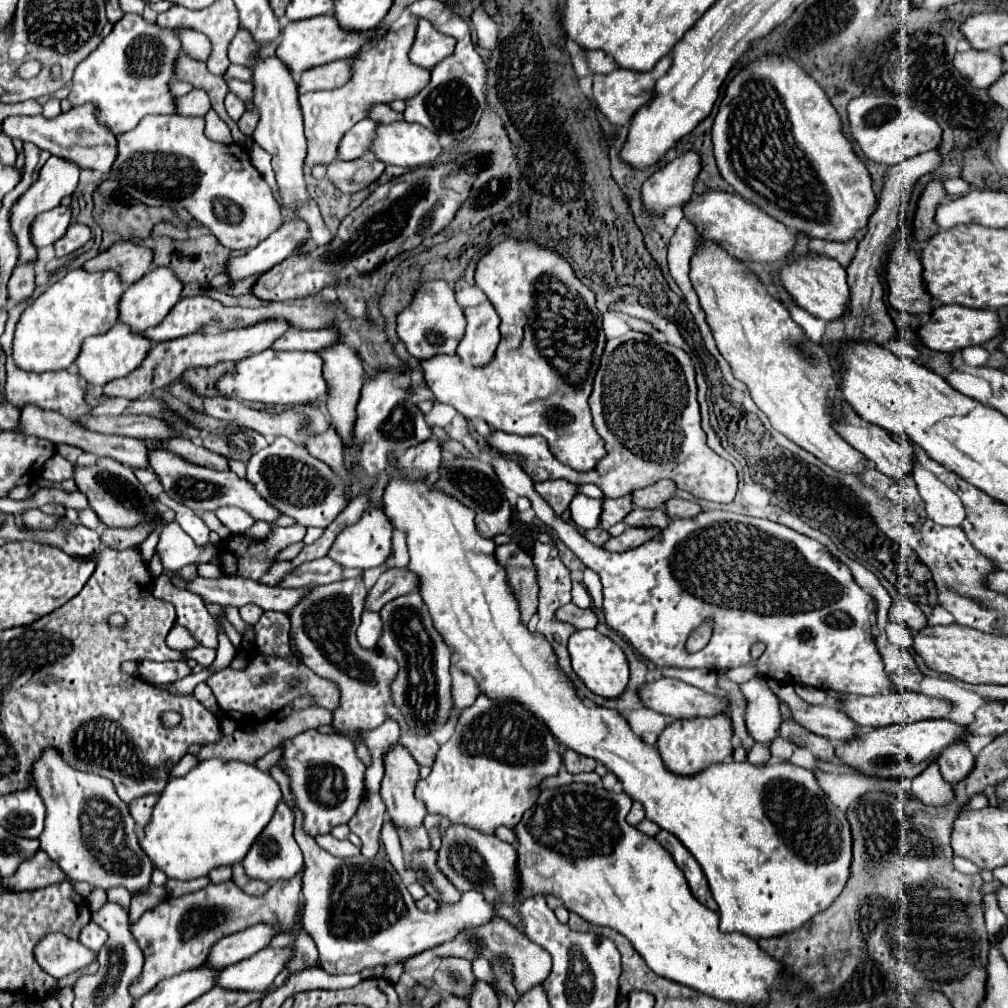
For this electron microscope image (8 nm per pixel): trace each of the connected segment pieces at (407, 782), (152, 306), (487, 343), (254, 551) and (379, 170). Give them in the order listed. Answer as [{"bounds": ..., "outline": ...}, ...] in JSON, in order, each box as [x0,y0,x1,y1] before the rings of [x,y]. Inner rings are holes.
[{"bounds":[379,743,427,831],"outline":[[[397,743],[383,755],[383,767],[385,767],[385,775],[381,781],[379,795],[387,807],[387,815],[389,815],[391,823],[397,829],[407,829],[407,831],[421,827],[423,819],[427,817],[427,809],[425,809],[425,803],[415,797],[415,783],[419,779],[419,769],[421,769],[419,763],[413,759],[413,755],[409,753],[409,749],[405,745]]]},{"bounds":[119,267,183,333],"outline":[[[167,267],[151,269],[137,283],[129,285],[127,291],[121,295],[121,301],[119,301],[119,321],[129,325],[133,333],[143,333],[149,327],[159,325],[167,317],[167,313],[173,309],[173,305],[179,301],[181,289],[183,289],[181,281]]]},{"bounds":[457,301,499,367],"outline":[[[483,301],[475,307],[465,309],[467,327],[465,337],[457,347],[457,355],[463,363],[481,367],[493,359],[499,343],[499,313],[491,301]]]},{"bounds":[219,525,305,579],"outline":[[[271,525],[271,533],[265,539],[251,539],[247,535],[229,535],[227,539],[221,539],[219,543],[219,567],[225,575],[239,575],[247,579],[259,579],[277,563],[277,555],[287,547],[305,537],[303,525],[291,525],[291,527],[279,527]]]},{"bounds":[327,159,385,193],"outline":[[[355,159],[329,163],[327,175],[343,193],[357,193],[375,183],[385,171],[385,163],[379,159]]]}]

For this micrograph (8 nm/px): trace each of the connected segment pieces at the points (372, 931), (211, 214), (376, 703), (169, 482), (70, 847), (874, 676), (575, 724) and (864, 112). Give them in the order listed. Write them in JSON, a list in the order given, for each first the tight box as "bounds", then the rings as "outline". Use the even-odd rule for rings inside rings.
[{"bounds":[269,765,495,975],"outline":[[[277,765],[269,771],[280,786],[283,801],[295,811],[295,839],[305,855],[303,925],[309,935],[317,935],[319,969],[325,973],[345,975],[361,973],[367,967],[395,965],[453,939],[465,927],[487,923],[495,915],[493,905],[479,891],[465,891],[457,905],[439,905],[437,913],[423,913],[415,907],[415,901],[387,859],[365,859],[363,855],[339,859],[329,855],[301,829],[301,811],[297,811],[289,795],[287,775]]]},{"bounds":[113,115,281,249],"outline":[[[149,115],[125,135],[117,137],[117,163],[113,163],[115,179],[125,191],[145,205],[181,205],[195,221],[207,225],[217,241],[227,249],[251,249],[267,239],[281,225],[281,211],[273,197],[271,187],[263,181],[259,171],[251,165],[247,149],[239,145],[219,145],[203,135],[203,117],[181,117],[181,115]]]},{"bounds":[289,577,405,767],"outline":[[[363,577],[343,579],[329,585],[317,585],[289,611],[289,619],[291,619],[289,633],[291,633],[291,641],[295,643],[293,653],[299,657],[299,661],[319,677],[325,677],[339,687],[341,697],[339,697],[339,707],[333,711],[331,727],[337,733],[347,735],[355,743],[357,757],[369,767],[371,755],[369,749],[365,747],[363,733],[377,729],[387,717],[397,719],[403,731],[405,731],[405,723],[401,723],[401,715],[397,715],[397,709],[393,707],[389,695],[389,683],[393,681],[399,669],[397,661],[383,657],[377,649],[371,651],[361,649],[355,639],[355,629],[361,621],[365,595],[367,589],[363,585]]]},{"bounds":[149,449,281,523],"outline":[[[161,449],[153,451],[149,455],[149,461],[151,461],[153,471],[159,475],[161,485],[167,491],[167,495],[171,495],[175,501],[187,505],[193,511],[215,511],[217,507],[233,505],[233,507],[247,511],[253,519],[267,521],[267,523],[275,523],[277,517],[281,515],[271,503],[261,499],[261,495],[257,493],[253,483],[249,483],[247,479],[241,479],[233,471],[213,471],[207,467],[185,463],[185,459],[173,455],[169,451],[161,451]]]},{"bounds":[31,747,153,895],"outline":[[[55,747],[43,749],[41,757],[33,763],[31,779],[31,785],[39,791],[47,807],[45,831],[39,837],[41,849],[71,881],[85,881],[105,891],[125,887],[131,895],[149,889],[153,865],[149,857],[143,859],[135,821],[109,779],[71,767]]]},{"bounds":[489,451,895,695],"outline":[[[489,451],[491,455],[491,463],[497,471],[497,477],[501,479],[501,483],[515,491],[517,495],[523,495],[527,497],[531,503],[533,503],[533,511],[537,513],[537,519],[545,523],[547,529],[553,531],[553,535],[563,541],[583,563],[585,567],[593,569],[599,577],[601,577],[601,583],[603,583],[603,613],[605,613],[605,621],[607,625],[611,625],[611,629],[615,629],[617,633],[621,633],[623,637],[627,637],[627,641],[645,657],[649,659],[651,663],[655,663],[659,669],[663,667],[681,667],[681,669],[695,669],[695,667],[703,667],[703,669],[711,669],[711,671],[723,671],[723,669],[733,669],[733,667],[741,667],[745,663],[751,663],[751,647],[755,643],[765,643],[765,651],[763,651],[763,657],[761,661],[757,663],[761,667],[761,671],[769,673],[771,679],[779,679],[779,681],[785,681],[785,683],[801,683],[801,685],[811,685],[811,687],[817,687],[817,689],[823,689],[823,691],[839,691],[839,693],[859,693],[859,695],[877,695],[877,693],[891,693],[895,689],[895,683],[893,679],[889,677],[889,673],[885,671],[885,663],[881,659],[881,653],[875,645],[875,625],[877,625],[877,601],[873,597],[869,597],[867,593],[861,591],[861,587],[855,583],[851,571],[837,559],[833,557],[819,541],[813,541],[785,525],[779,525],[779,523],[773,523],[773,521],[765,521],[765,519],[757,519],[757,517],[747,517],[747,515],[737,515],[737,513],[731,513],[731,511],[703,511],[701,515],[693,517],[693,519],[673,519],[669,523],[667,529],[663,529],[655,539],[643,543],[641,547],[637,549],[629,549],[629,551],[623,551],[623,553],[611,553],[603,547],[597,547],[593,545],[591,541],[587,541],[573,525],[569,525],[567,521],[563,521],[551,507],[549,503],[535,491],[535,483],[533,479],[513,461],[507,461],[503,459],[499,453],[493,453]],[[705,621],[711,621],[713,625],[713,633],[711,633],[711,639],[707,643],[705,649],[701,649],[699,653],[687,653],[685,651],[685,641],[689,637],[689,633],[703,625]]]},{"bounds":[383,473,851,939],"outline":[[[397,473],[391,477],[389,485],[385,487],[383,491],[383,513],[387,515],[387,519],[391,521],[391,525],[399,531],[405,533],[405,541],[407,541],[407,549],[409,549],[409,565],[407,569],[417,575],[419,579],[419,595],[431,615],[431,621],[433,621],[433,627],[437,629],[437,633],[443,637],[443,641],[447,643],[449,649],[453,649],[453,653],[457,653],[457,669],[461,673],[467,673],[471,675],[477,685],[479,685],[479,691],[483,695],[487,695],[489,699],[493,701],[515,701],[519,705],[525,707],[525,711],[529,711],[531,715],[535,715],[551,733],[553,737],[563,743],[567,749],[573,749],[575,753],[583,755],[583,757],[591,757],[599,763],[603,763],[611,773],[615,773],[615,777],[623,783],[623,791],[635,799],[635,801],[641,801],[641,805],[645,807],[645,813],[647,813],[647,819],[651,819],[653,823],[657,823],[661,829],[673,833],[689,851],[691,855],[697,859],[697,863],[701,865],[707,881],[709,881],[709,887],[711,887],[711,893],[713,893],[713,899],[717,901],[719,905],[719,915],[721,915],[721,931],[739,931],[739,933],[745,933],[753,939],[759,939],[759,937],[773,937],[773,935],[783,935],[785,931],[793,931],[797,927],[801,927],[805,921],[809,921],[815,913],[823,911],[825,907],[829,907],[833,903],[833,899],[843,891],[847,879],[849,879],[849,863],[851,863],[851,831],[849,831],[849,823],[845,819],[845,813],[841,813],[831,801],[829,797],[823,793],[823,789],[817,785],[815,781],[815,775],[811,769],[805,769],[805,767],[799,767],[799,765],[793,765],[789,761],[779,761],[779,763],[765,763],[765,765],[753,765],[749,761],[731,761],[731,763],[713,763],[709,767],[705,767],[703,771],[695,773],[695,775],[675,775],[673,771],[669,771],[665,767],[665,763],[661,761],[661,755],[657,753],[657,749],[649,743],[645,743],[639,735],[633,733],[631,725],[627,723],[627,719],[617,711],[617,709],[609,709],[609,707],[601,707],[601,705],[591,705],[587,707],[579,695],[577,695],[577,689],[573,687],[569,675],[565,671],[561,671],[559,663],[557,663],[557,655],[553,651],[553,647],[547,643],[545,635],[541,635],[539,631],[529,631],[529,627],[521,621],[521,609],[519,609],[519,601],[517,601],[517,595],[509,583],[509,577],[507,577],[507,571],[505,567],[501,567],[495,559],[495,541],[493,539],[487,539],[483,535],[479,535],[477,527],[475,527],[475,513],[471,507],[463,505],[459,499],[439,491],[431,481],[429,477],[421,477],[421,479],[409,479],[405,477],[403,473]]]},{"bounds":[849,95,941,165],"outline":[[[863,95],[849,101],[849,127],[863,149],[863,153],[883,165],[895,165],[909,157],[921,155],[939,147],[941,143],[941,127],[923,111],[909,107],[903,99],[893,99],[889,95]]]}]

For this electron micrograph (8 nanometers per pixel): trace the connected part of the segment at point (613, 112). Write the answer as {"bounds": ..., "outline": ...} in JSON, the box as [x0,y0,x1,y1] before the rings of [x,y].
{"bounds":[593,57,671,125],"outline":[[[665,57],[657,63],[657,67],[653,67],[653,71],[647,71],[645,75],[637,75],[633,71],[621,71],[615,69],[607,75],[595,75],[593,77],[593,101],[595,101],[595,109],[611,123],[611,125],[627,125],[631,115],[645,105],[645,101],[649,101],[653,97],[653,85],[659,77],[663,77],[667,73],[667,69],[671,67],[671,59]]]}

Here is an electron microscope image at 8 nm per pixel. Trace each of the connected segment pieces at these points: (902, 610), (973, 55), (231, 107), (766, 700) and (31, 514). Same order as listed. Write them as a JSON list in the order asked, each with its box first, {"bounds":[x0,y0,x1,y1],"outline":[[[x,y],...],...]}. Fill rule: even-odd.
[{"bounds":[891,597,927,633],"outline":[[[903,597],[893,609],[891,609],[891,617],[897,619],[899,623],[907,625],[913,633],[921,631],[927,623],[927,617],[923,615],[923,611],[919,609],[919,605],[915,605],[913,601],[909,601],[907,597]]]},{"bounds":[953,51,1005,87],"outline":[[[967,51],[957,53],[953,59],[957,71],[975,87],[991,87],[1003,73],[1005,61],[997,51]]]},{"bounds":[225,93,245,121],"outline":[[[227,93],[227,97],[225,97],[225,109],[227,109],[227,113],[229,113],[229,117],[233,119],[233,121],[239,121],[241,119],[241,115],[245,113],[245,105],[243,105],[243,101],[235,95],[235,93]]]},{"bounds":[739,679,781,743],"outline":[[[751,679],[739,685],[739,689],[747,699],[745,721],[751,737],[759,743],[773,741],[779,733],[781,723],[779,699],[773,695],[773,691],[769,691],[763,679]]]},{"bounds":[22,509,61,530],"outline":[[[29,509],[22,514],[23,523],[33,529],[51,530],[61,518],[47,515],[40,509]]]}]

